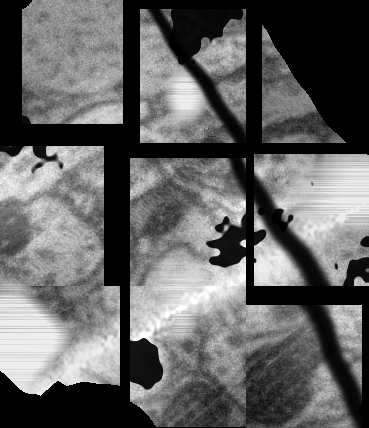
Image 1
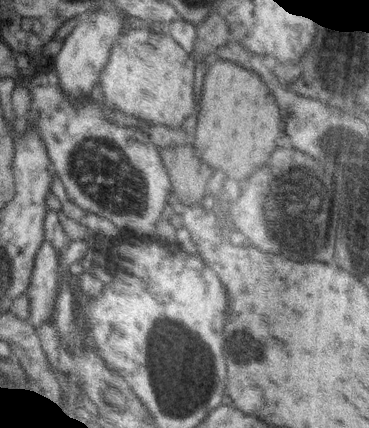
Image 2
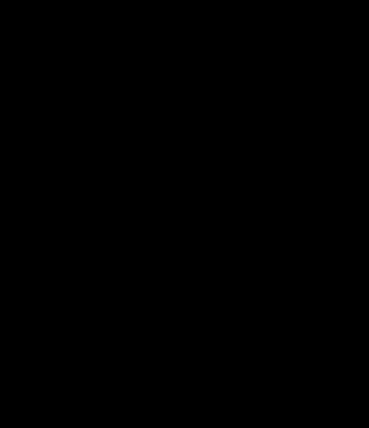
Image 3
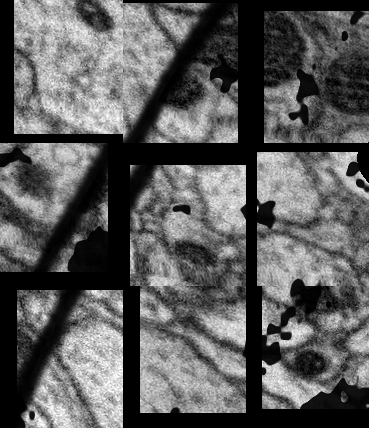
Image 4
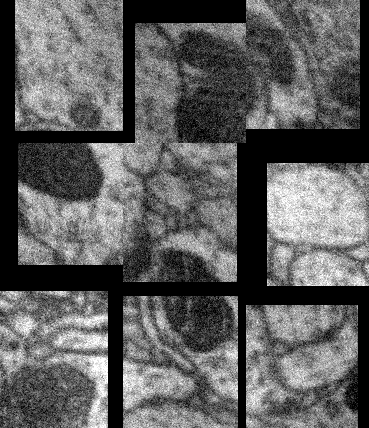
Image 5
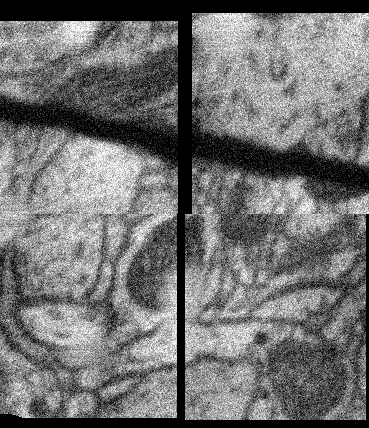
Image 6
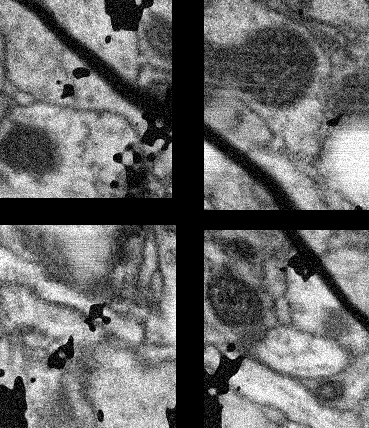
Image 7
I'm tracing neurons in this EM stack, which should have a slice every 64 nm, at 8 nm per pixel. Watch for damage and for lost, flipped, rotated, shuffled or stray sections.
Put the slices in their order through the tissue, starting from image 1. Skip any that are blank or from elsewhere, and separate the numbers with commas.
1, 4, 7, 6, 2, 5

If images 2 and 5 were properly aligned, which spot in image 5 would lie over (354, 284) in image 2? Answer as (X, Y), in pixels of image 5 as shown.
(170, 53)

